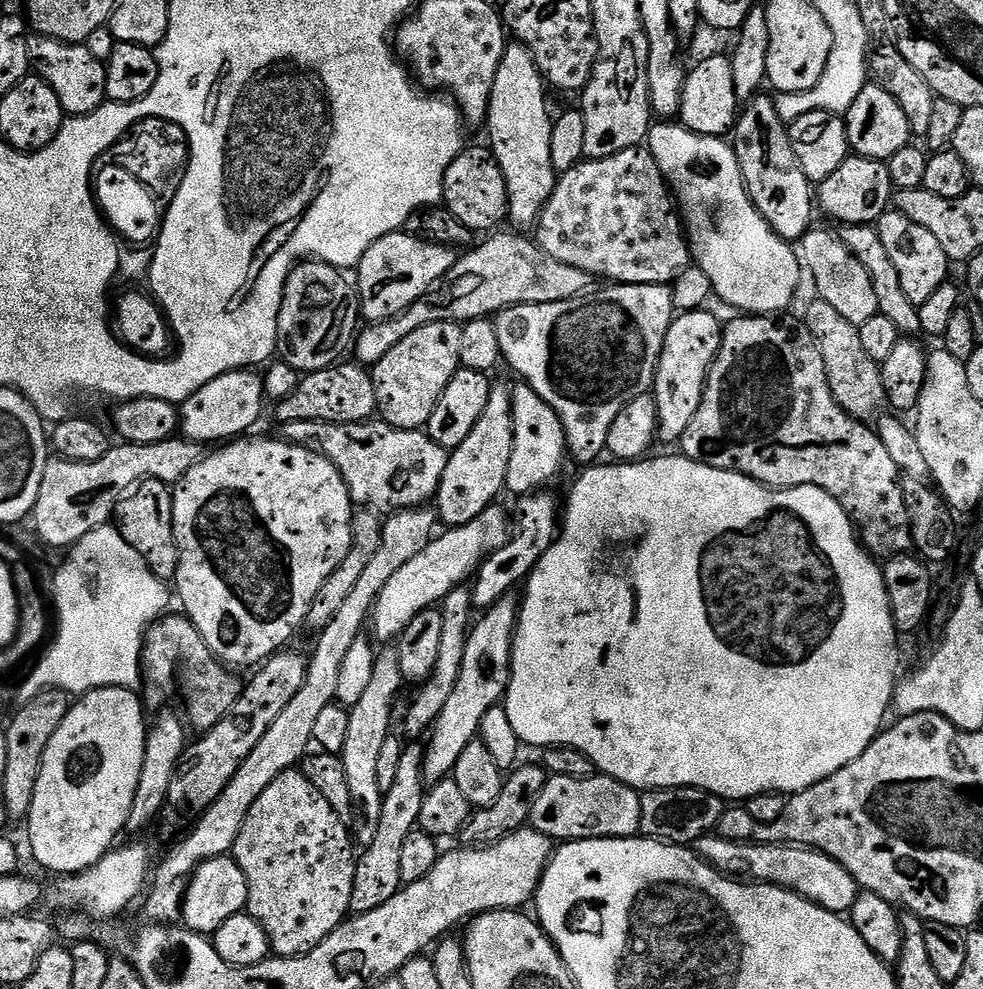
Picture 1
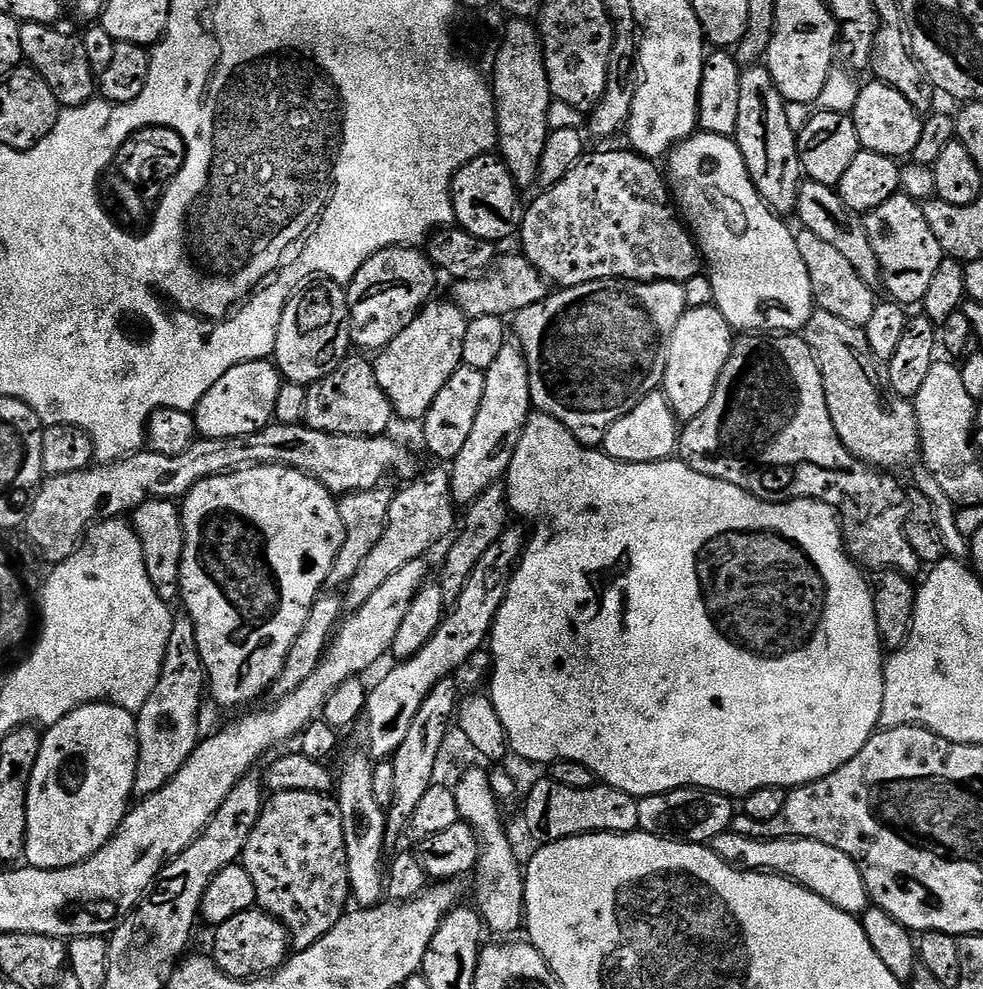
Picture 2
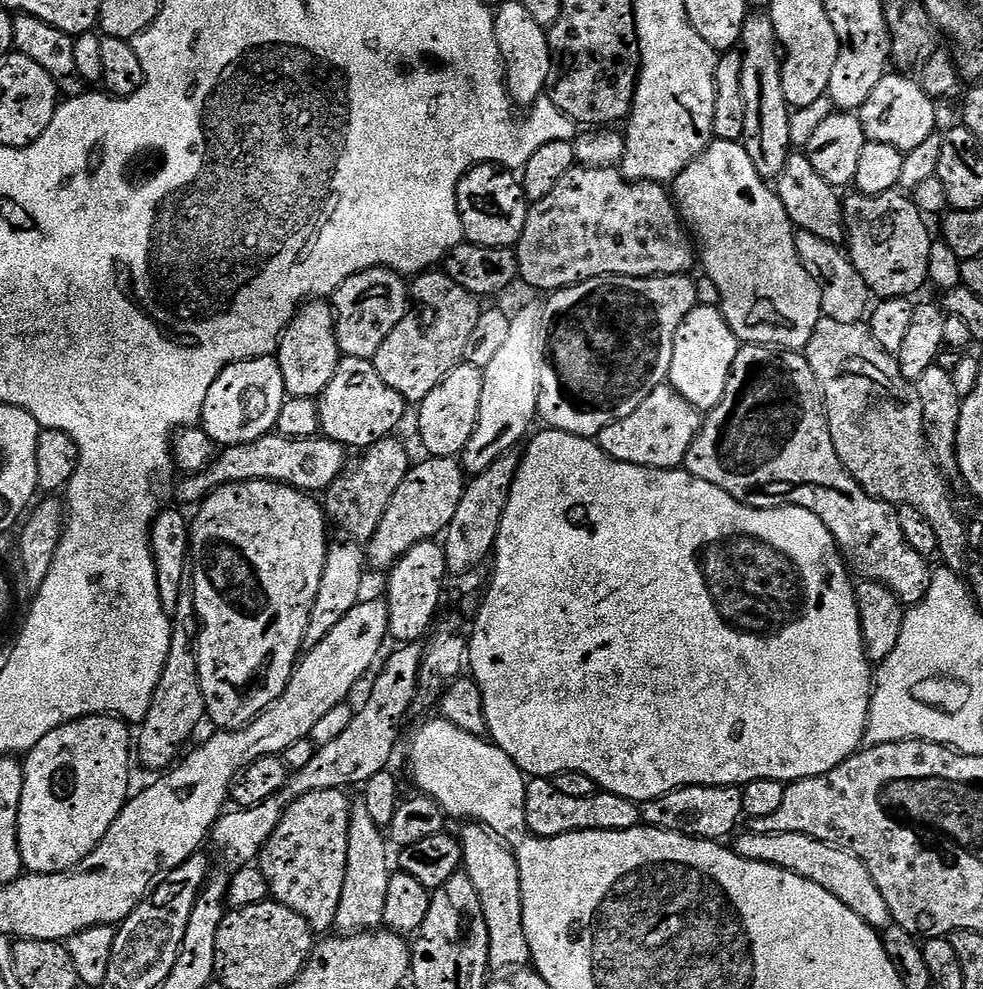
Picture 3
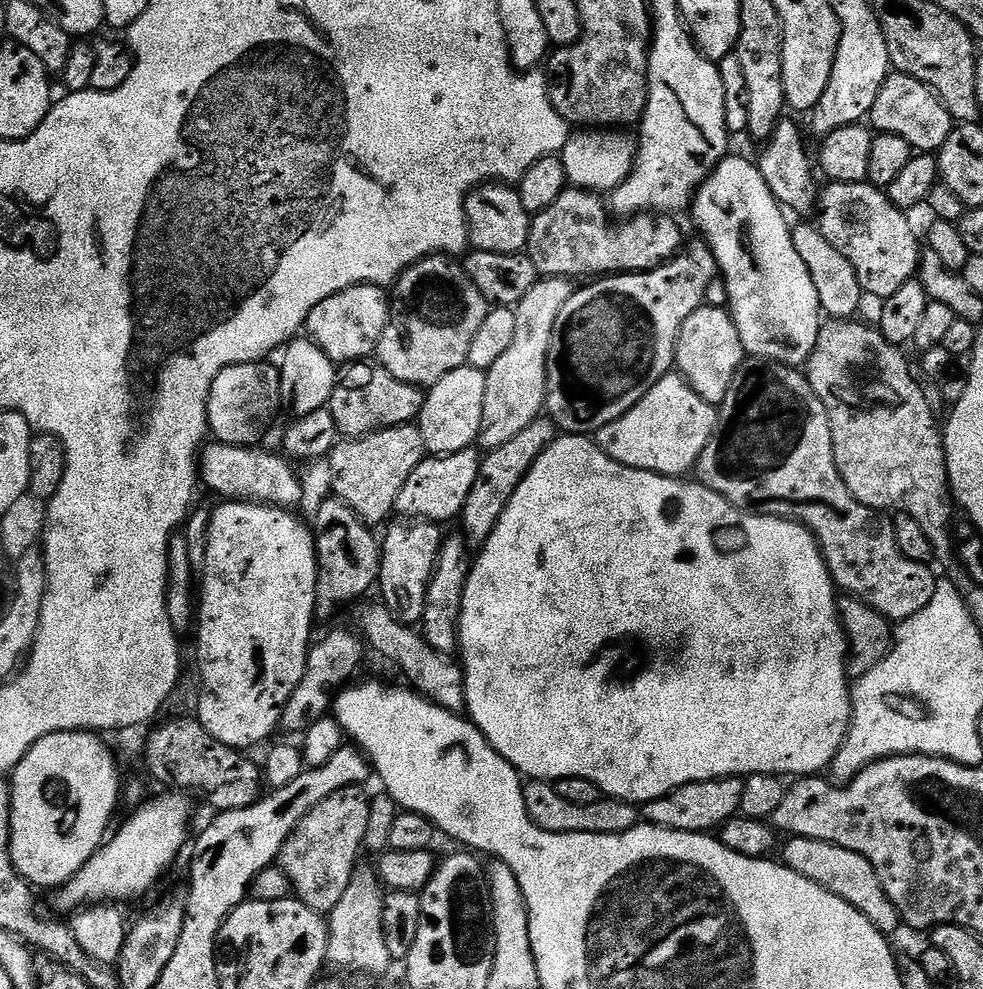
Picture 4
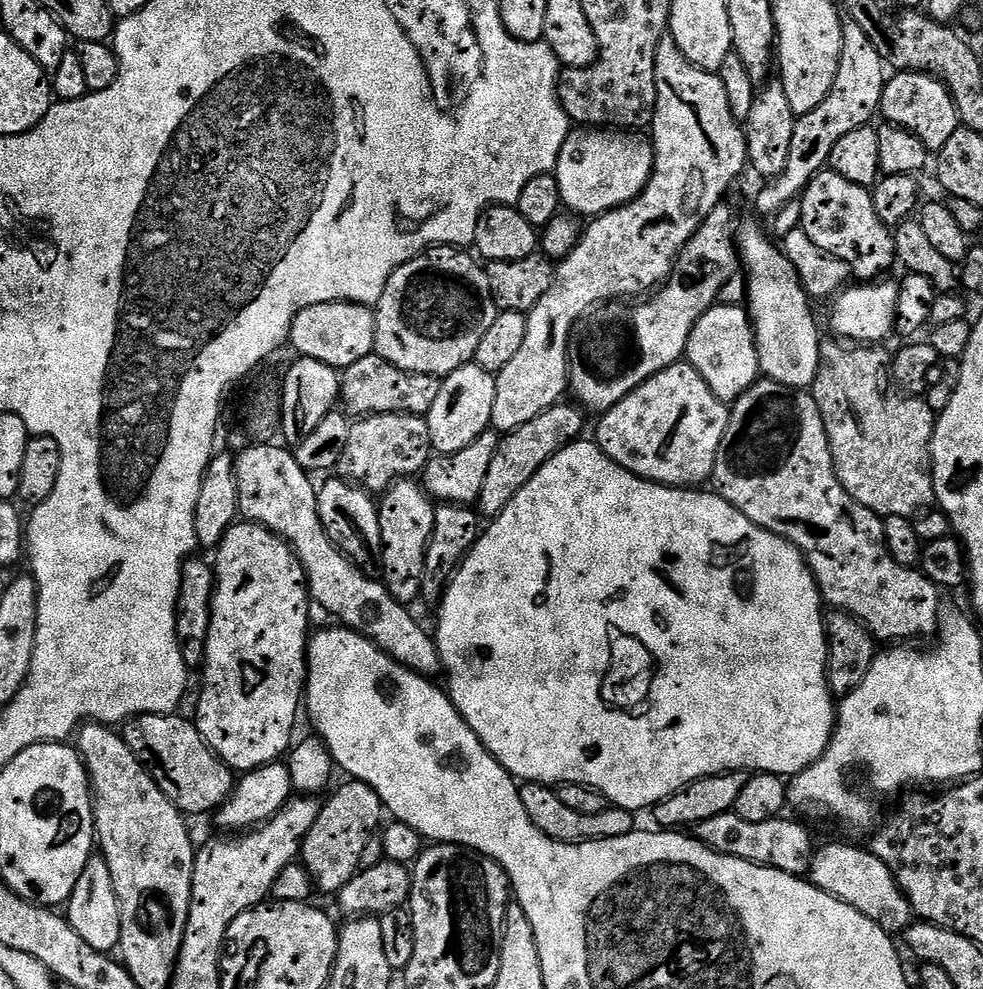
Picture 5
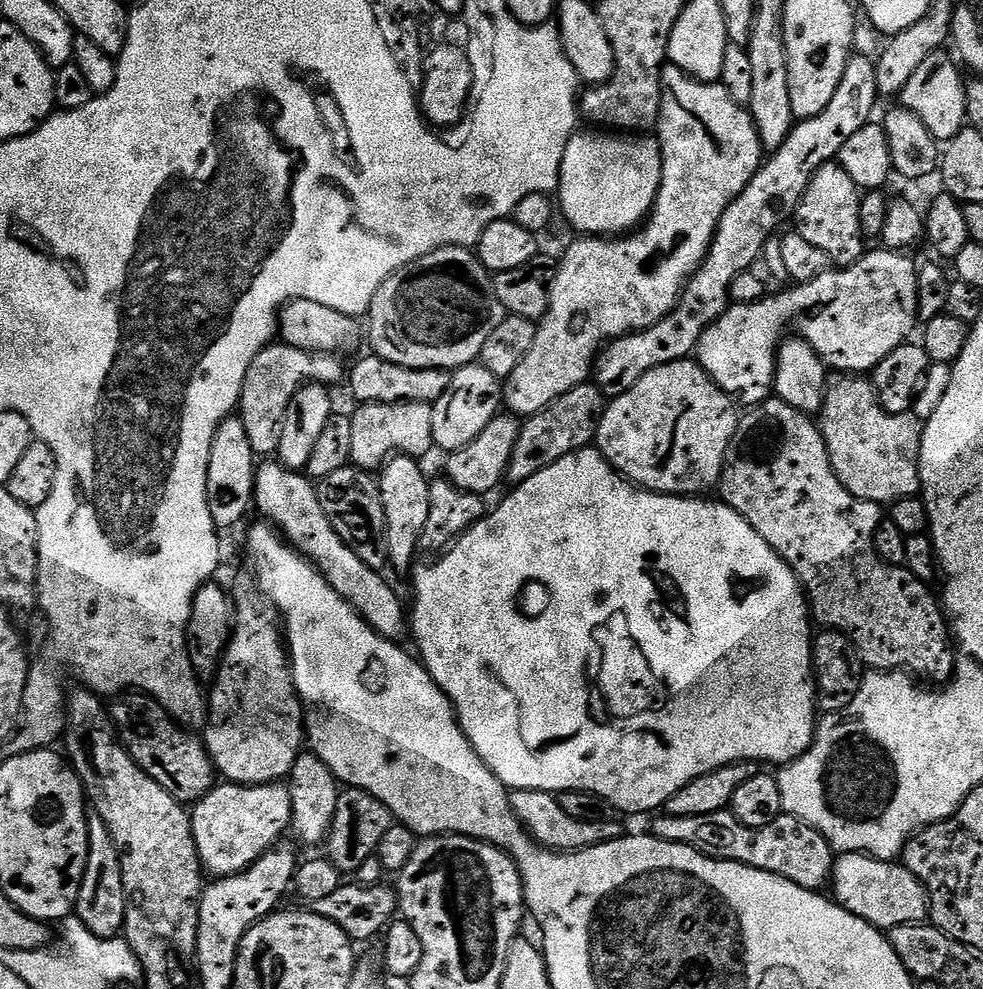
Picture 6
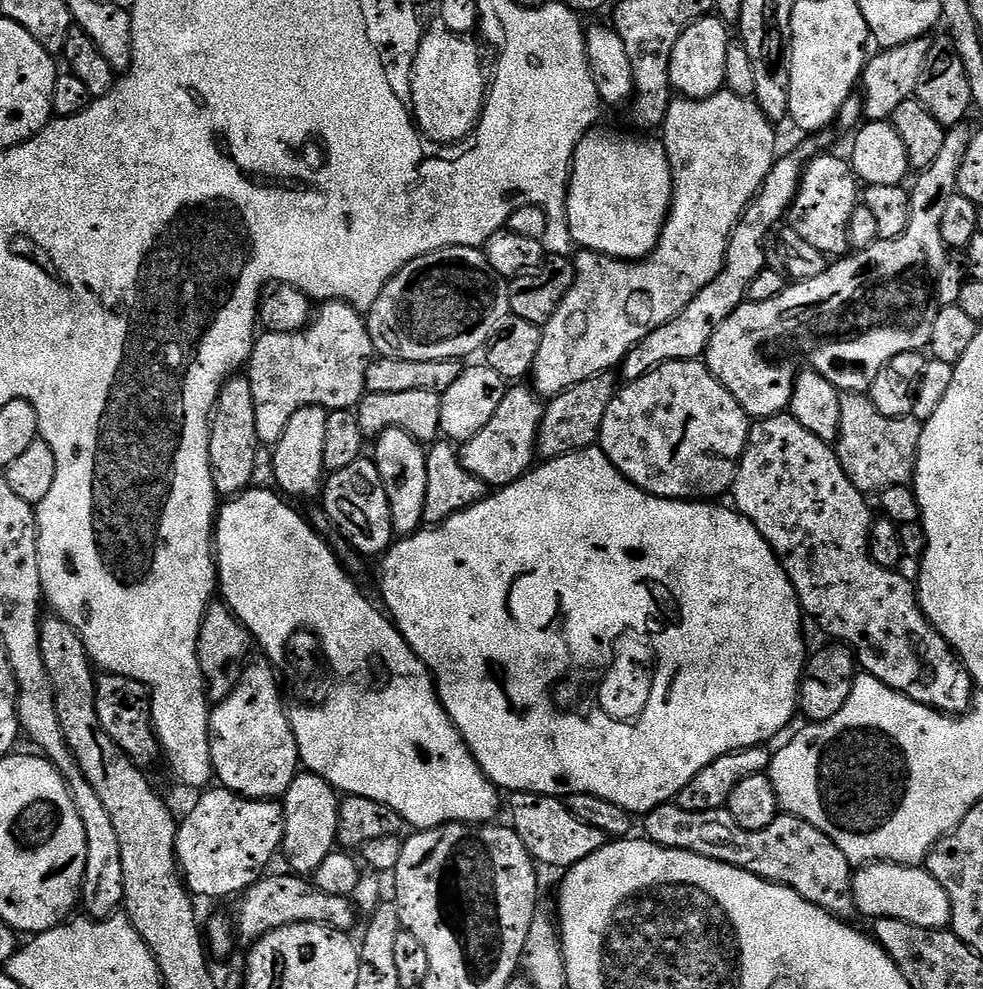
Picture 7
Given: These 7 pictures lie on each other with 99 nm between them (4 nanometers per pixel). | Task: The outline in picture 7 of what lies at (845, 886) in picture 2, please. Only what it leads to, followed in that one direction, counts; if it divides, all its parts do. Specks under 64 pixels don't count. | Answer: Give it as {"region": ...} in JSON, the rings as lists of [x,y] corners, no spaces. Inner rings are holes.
{"region":[[[877,862],[857,867],[852,878],[852,903],[855,911],[864,916],[901,920],[919,928],[944,930],[952,923],[950,900],[924,866]]]}

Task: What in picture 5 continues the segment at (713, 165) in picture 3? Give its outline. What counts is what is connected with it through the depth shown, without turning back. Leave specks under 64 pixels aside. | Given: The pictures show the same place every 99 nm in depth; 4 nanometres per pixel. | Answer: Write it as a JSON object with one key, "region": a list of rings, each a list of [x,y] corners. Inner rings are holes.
{"region":[[[741,223],[738,228],[738,256],[748,277],[746,311],[756,329],[756,349],[761,373],[787,388],[811,389],[818,374],[822,333],[812,317],[810,297],[790,258],[768,241],[756,224]]]}

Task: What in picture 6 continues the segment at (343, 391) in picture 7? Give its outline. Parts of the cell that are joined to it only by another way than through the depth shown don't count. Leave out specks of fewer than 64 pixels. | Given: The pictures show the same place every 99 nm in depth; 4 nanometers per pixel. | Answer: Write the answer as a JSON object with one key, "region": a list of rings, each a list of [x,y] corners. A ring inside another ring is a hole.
{"region":[[[273,342],[250,362],[246,382],[242,382],[238,415],[242,426],[246,426],[246,438],[250,438],[250,446],[257,457],[272,458],[279,453],[286,410],[300,388],[313,382],[333,386],[345,379],[346,364],[344,368],[340,360],[343,359],[339,355],[330,352],[307,352],[283,342]]]}

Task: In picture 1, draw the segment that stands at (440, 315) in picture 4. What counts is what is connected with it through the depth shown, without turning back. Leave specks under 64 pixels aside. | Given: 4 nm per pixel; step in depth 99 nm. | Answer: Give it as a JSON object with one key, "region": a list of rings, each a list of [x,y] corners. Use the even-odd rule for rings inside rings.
{"region":[[[450,320],[422,326],[422,330],[414,330],[414,334],[402,338],[386,358],[371,365],[376,406],[383,423],[407,432],[415,432],[427,425],[430,414],[434,414],[434,406],[438,406],[438,398],[442,398],[442,390],[446,390],[450,378],[454,378],[460,369],[460,329],[459,323]]]}

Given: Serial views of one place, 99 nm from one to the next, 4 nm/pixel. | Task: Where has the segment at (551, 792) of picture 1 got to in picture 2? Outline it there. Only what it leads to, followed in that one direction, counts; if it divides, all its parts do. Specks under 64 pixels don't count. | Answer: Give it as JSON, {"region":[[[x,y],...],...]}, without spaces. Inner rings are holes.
{"region":[[[544,778],[528,792],[528,801],[524,804],[524,824],[540,846],[598,832],[635,832],[640,827],[638,800],[622,790],[609,788],[603,782],[597,782],[586,790],[570,790],[570,786],[562,786],[550,778]]]}

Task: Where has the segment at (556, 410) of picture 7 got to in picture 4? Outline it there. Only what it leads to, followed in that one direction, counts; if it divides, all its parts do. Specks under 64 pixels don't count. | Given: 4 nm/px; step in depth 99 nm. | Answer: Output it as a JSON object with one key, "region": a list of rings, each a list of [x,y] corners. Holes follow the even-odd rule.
{"region":[[[537,418],[526,426],[526,430],[521,430],[519,434],[514,434],[510,442],[505,442],[503,446],[491,449],[481,459],[478,478],[474,482],[474,487],[470,489],[470,498],[466,498],[466,506],[460,512],[458,524],[461,524],[462,535],[468,542],[468,547],[473,550],[483,548],[485,542],[494,534],[494,526],[498,526],[498,518],[506,510],[510,498],[514,498],[514,490],[526,478],[530,466],[556,441],[558,429],[556,423],[550,418]]]}

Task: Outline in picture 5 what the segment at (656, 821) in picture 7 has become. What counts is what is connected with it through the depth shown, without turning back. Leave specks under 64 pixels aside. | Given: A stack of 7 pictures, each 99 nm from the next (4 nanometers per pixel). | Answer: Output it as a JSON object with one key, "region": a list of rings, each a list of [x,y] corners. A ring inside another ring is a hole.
{"region":[[[733,810],[718,814],[718,818],[706,818],[706,822],[698,822],[694,825],[694,835],[707,848],[713,848],[716,852],[804,878],[812,871],[812,857],[816,854],[817,845],[812,844],[812,836],[806,825],[788,819],[746,822],[746,818],[738,818],[738,814]]]}

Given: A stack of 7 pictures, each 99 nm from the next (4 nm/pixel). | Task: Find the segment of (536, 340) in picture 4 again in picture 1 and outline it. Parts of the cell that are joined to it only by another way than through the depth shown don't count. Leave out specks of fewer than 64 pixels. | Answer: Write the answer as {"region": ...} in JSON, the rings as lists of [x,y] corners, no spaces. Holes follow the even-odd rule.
{"region":[[[493,383],[490,402],[482,418],[466,434],[465,440],[451,449],[446,462],[446,474],[436,491],[435,511],[441,525],[448,528],[461,528],[474,522],[487,508],[493,507],[505,491],[510,470],[510,454],[514,450],[514,418],[512,417],[512,388],[509,385]]]}

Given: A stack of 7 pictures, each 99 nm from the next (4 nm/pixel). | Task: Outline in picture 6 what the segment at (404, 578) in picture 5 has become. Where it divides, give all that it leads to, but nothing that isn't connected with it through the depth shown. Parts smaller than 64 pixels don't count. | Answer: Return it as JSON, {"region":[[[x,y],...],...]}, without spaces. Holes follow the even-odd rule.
{"region":[[[398,455],[392,457],[378,472],[380,501],[386,514],[388,562],[393,569],[396,567],[400,572],[406,571],[405,573],[413,567],[412,559],[418,556],[420,531],[422,526],[426,526],[430,511],[430,480],[429,477],[424,477],[420,464],[419,459]]]}

